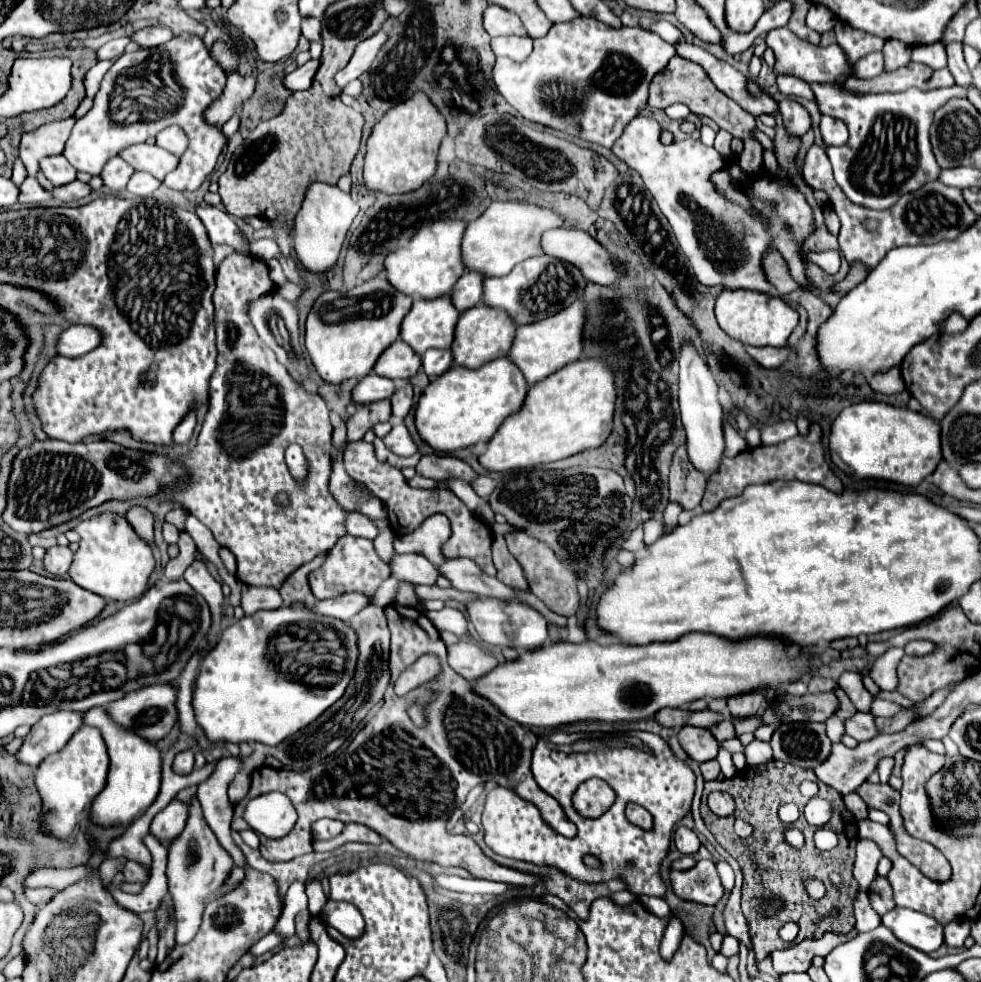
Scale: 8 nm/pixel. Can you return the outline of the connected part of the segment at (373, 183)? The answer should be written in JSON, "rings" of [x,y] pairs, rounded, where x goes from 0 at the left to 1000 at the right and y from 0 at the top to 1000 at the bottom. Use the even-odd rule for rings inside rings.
{"rings":[[[422,93],[416,101],[400,107],[381,127],[373,146],[371,184],[375,192],[402,199],[430,190],[444,174],[444,158],[453,137],[455,121],[444,113],[444,107],[432,93]]]}

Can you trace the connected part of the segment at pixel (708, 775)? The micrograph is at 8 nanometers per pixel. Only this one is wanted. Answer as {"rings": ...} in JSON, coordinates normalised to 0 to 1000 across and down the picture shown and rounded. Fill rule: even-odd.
{"rings":[[[726,773],[726,775],[716,777],[716,779],[714,779],[714,785],[716,785],[716,789],[718,789],[720,795],[726,795],[726,793],[732,793],[732,789],[734,789],[734,779],[732,779],[730,773]]]}

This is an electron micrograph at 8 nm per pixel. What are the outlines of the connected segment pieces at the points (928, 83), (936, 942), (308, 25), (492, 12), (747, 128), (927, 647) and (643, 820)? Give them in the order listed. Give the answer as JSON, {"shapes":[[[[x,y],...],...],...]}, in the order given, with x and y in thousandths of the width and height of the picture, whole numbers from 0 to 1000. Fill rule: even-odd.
{"shapes":[[[[926,64],[911,72],[901,72],[891,80],[873,80],[864,78],[860,89],[873,95],[913,95],[924,93],[928,89],[936,91],[952,91],[952,89],[968,89],[972,87],[972,78],[966,70],[952,72],[950,68],[942,68],[940,64]]],[[[911,924],[899,934],[899,942],[903,942],[919,960],[940,970],[950,970],[962,960],[960,942],[954,936],[930,926]]],[[[308,19],[308,36],[314,42],[326,42],[326,21],[324,19]]],[[[499,5],[493,11],[493,30],[502,36],[502,38],[510,38],[510,36],[528,36],[528,38],[540,38],[538,32],[534,32],[530,19],[506,5]]],[[[685,58],[681,68],[675,74],[671,74],[663,85],[663,101],[661,101],[663,111],[679,111],[687,105],[697,105],[697,107],[703,109],[705,115],[716,115],[716,117],[728,121],[734,131],[740,131],[750,142],[754,142],[758,146],[758,154],[754,156],[754,170],[762,178],[767,178],[767,174],[777,174],[779,172],[779,164],[777,164],[779,150],[767,137],[767,133],[771,131],[771,121],[762,113],[758,113],[750,103],[746,103],[742,97],[732,93],[714,66],[709,66],[705,62],[699,62],[695,58]]],[[[928,653],[922,663],[924,667],[944,667],[944,665],[950,665],[954,661],[952,655],[946,655],[946,653]]],[[[640,818],[640,834],[642,834],[646,840],[654,842],[654,844],[665,844],[665,838],[667,838],[665,830],[663,830],[656,822],[652,822],[652,820],[648,820],[648,818]]]]}

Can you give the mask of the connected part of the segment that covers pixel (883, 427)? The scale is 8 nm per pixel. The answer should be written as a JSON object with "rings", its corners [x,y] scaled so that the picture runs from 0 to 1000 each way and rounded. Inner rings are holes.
{"rings":[[[879,408],[856,419],[846,437],[846,465],[873,488],[901,488],[926,496],[936,494],[960,469],[958,431],[948,423],[899,408]]]}

